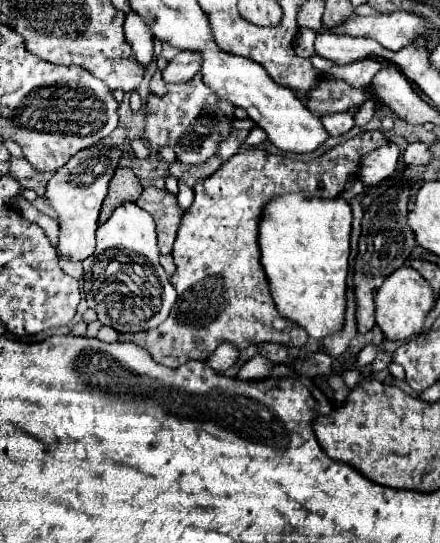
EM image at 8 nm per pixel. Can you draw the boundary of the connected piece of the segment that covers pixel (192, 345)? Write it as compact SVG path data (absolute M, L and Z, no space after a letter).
M365 130L349 140L343 140L341 144L327 150L323 156L319 156L313 162L299 162L283 156L273 156L259 148L237 152L231 160L223 162L213 176L195 184L193 188L195 202L183 214L183 220L179 224L177 240L171 254L177 266L175 274L171 276L171 284L175 286L179 296L169 318L157 328L135 332L135 334L121 334L119 340L135 342L137 346L145 348L155 362L169 368L177 368L191 360L205 362L207 356L211 356L217 350L217 346L223 342L233 344L237 350L245 350L261 342L277 342L287 348L303 346L309 338L307 332L303 328L297 328L295 322L279 316L275 302L271 298L269 280L265 278L265 270L261 266L259 224L261 224L261 214L265 210L265 204L269 204L271 198L277 198L281 194L297 194L297 192L313 198L339 198L349 182L359 180L361 158L385 144L389 144L389 140L381 130Z

